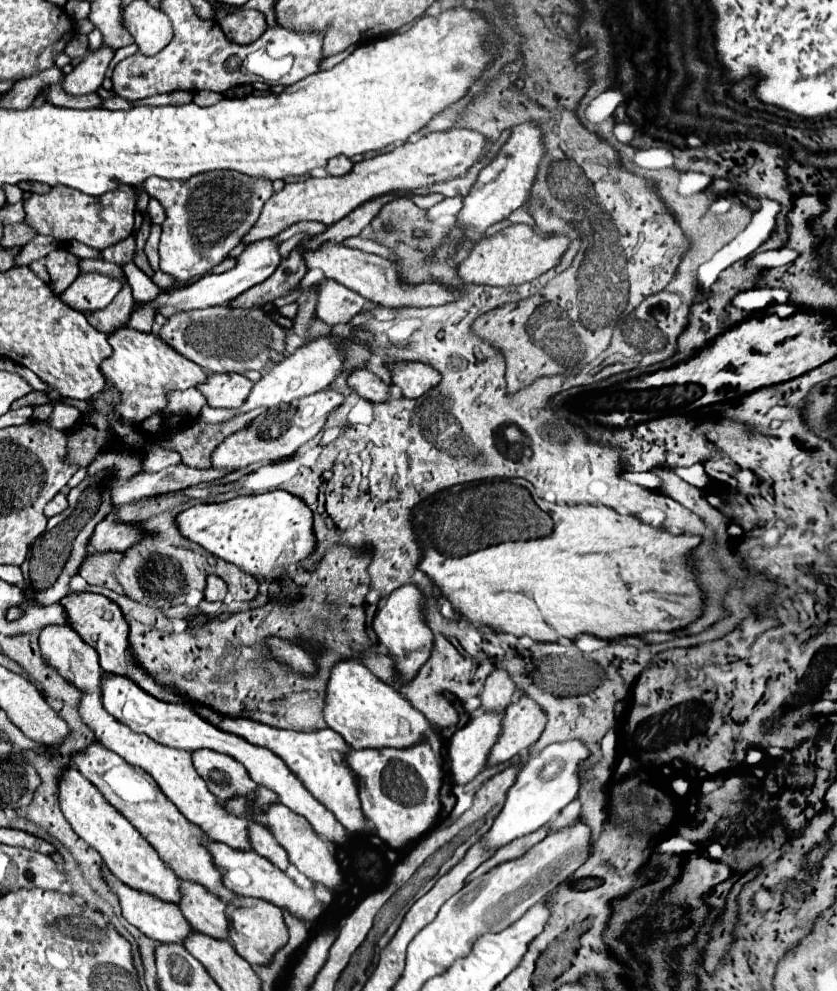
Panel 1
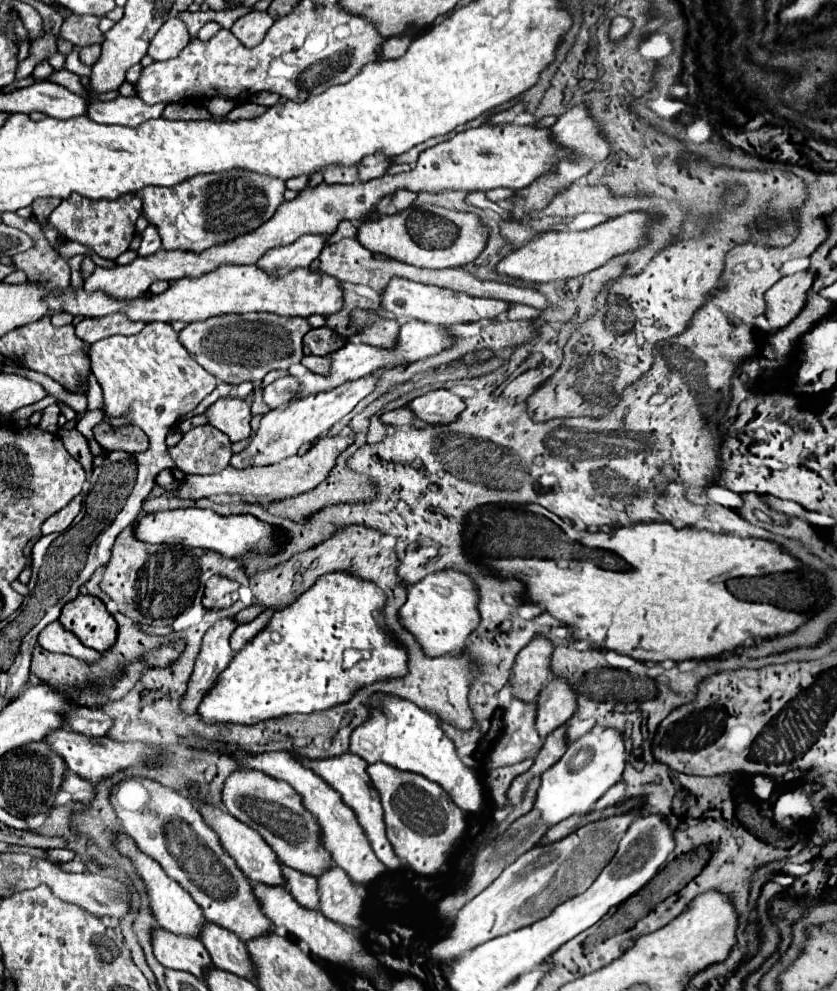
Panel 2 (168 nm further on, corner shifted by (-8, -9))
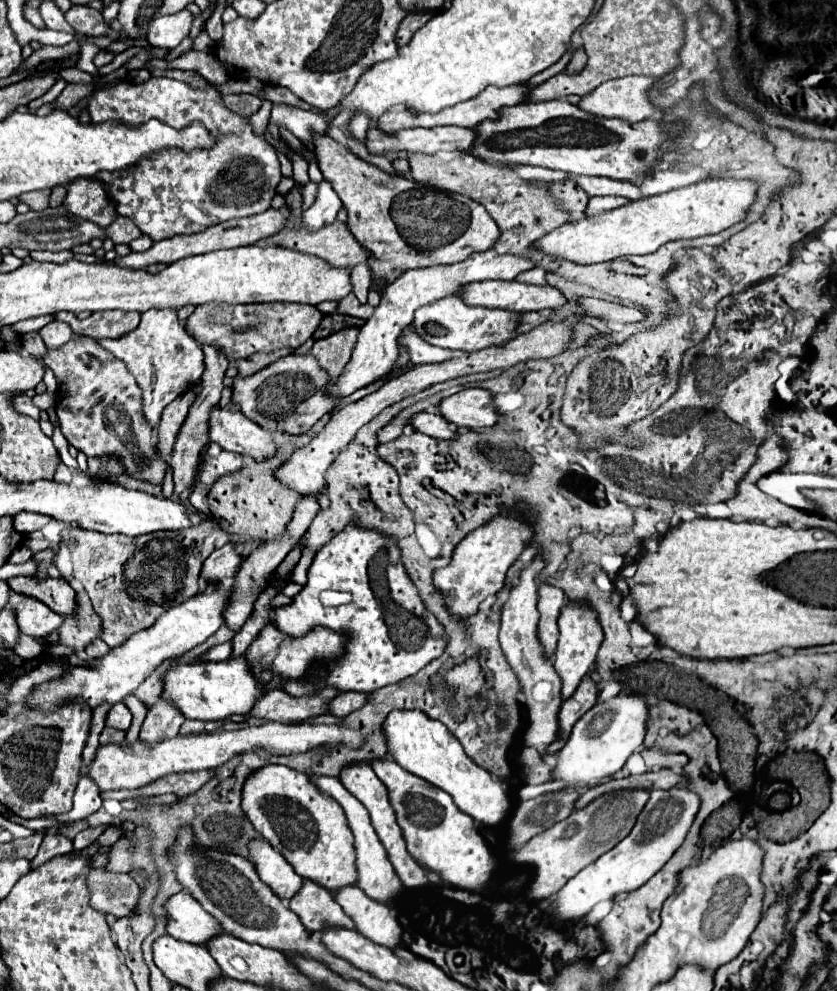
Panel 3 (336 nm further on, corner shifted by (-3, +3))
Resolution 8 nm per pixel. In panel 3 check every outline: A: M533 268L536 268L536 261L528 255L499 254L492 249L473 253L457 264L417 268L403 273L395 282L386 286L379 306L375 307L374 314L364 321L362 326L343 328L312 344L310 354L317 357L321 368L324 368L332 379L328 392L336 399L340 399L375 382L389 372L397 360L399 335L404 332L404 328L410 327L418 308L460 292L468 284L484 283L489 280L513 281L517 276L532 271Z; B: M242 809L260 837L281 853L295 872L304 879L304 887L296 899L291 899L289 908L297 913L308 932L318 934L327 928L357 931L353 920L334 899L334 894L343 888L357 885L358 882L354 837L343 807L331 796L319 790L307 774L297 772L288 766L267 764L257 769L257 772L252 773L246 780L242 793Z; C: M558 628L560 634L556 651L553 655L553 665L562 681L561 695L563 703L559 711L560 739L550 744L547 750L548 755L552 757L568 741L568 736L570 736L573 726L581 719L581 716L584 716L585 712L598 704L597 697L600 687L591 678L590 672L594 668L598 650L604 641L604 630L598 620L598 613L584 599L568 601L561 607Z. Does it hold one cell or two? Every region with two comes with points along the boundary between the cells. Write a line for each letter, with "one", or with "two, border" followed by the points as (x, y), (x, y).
A: two, border (360, 327), (352, 349), (351, 358), (344, 370), (336, 378), (332, 379)
B: two, border (304, 880), (309, 879), (314, 883), (318, 883), (333, 895)
C: two, border (589, 675), (587, 674), (578, 683), (574, 691), (563, 701)

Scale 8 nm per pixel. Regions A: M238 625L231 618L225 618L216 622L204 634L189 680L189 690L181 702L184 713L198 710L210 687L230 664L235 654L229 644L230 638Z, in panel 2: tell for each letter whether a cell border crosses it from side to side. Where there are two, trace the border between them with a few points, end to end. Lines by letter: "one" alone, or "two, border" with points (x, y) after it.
A: one

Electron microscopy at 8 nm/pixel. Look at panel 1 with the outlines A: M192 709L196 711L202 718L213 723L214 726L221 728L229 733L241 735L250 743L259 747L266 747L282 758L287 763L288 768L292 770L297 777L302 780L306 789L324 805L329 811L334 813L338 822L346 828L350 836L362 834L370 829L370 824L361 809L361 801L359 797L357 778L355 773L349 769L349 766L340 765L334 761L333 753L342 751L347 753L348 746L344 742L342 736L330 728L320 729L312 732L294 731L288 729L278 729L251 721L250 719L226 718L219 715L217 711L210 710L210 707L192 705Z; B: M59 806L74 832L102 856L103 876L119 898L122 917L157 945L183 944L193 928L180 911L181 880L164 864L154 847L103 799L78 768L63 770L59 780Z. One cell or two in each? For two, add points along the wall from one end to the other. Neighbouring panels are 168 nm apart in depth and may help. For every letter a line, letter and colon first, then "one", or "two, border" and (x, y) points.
A: one
B: two, border (104, 866), (127, 886), (152, 894), (165, 902), (173, 902), (178, 905)

